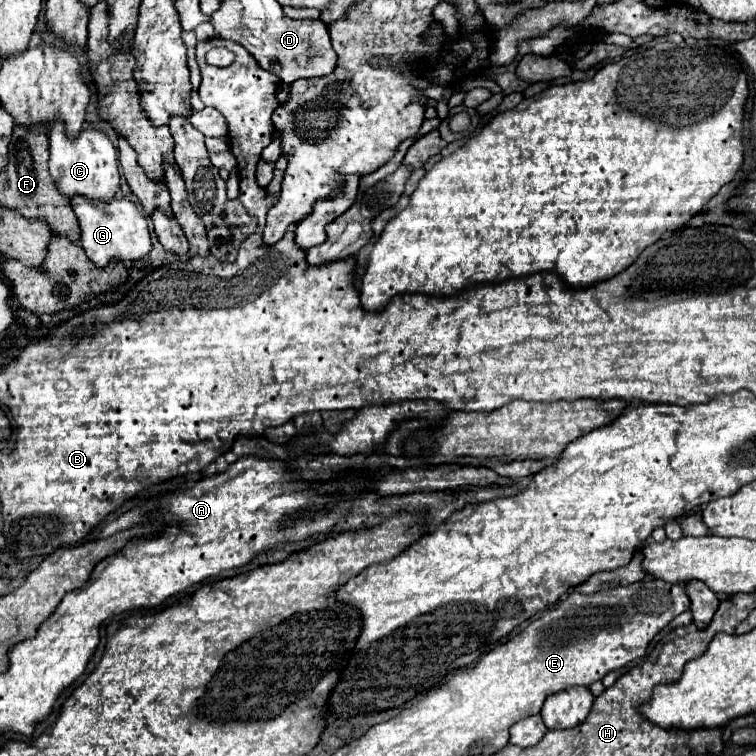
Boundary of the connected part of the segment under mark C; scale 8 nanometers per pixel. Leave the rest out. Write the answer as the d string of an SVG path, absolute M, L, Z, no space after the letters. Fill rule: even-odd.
M55 122L49 134L49 172L61 194L67 198L85 196L97 202L111 202L119 190L119 162L117 150L111 140L93 128L83 130L77 138L69 140L65 134L65 126Z

